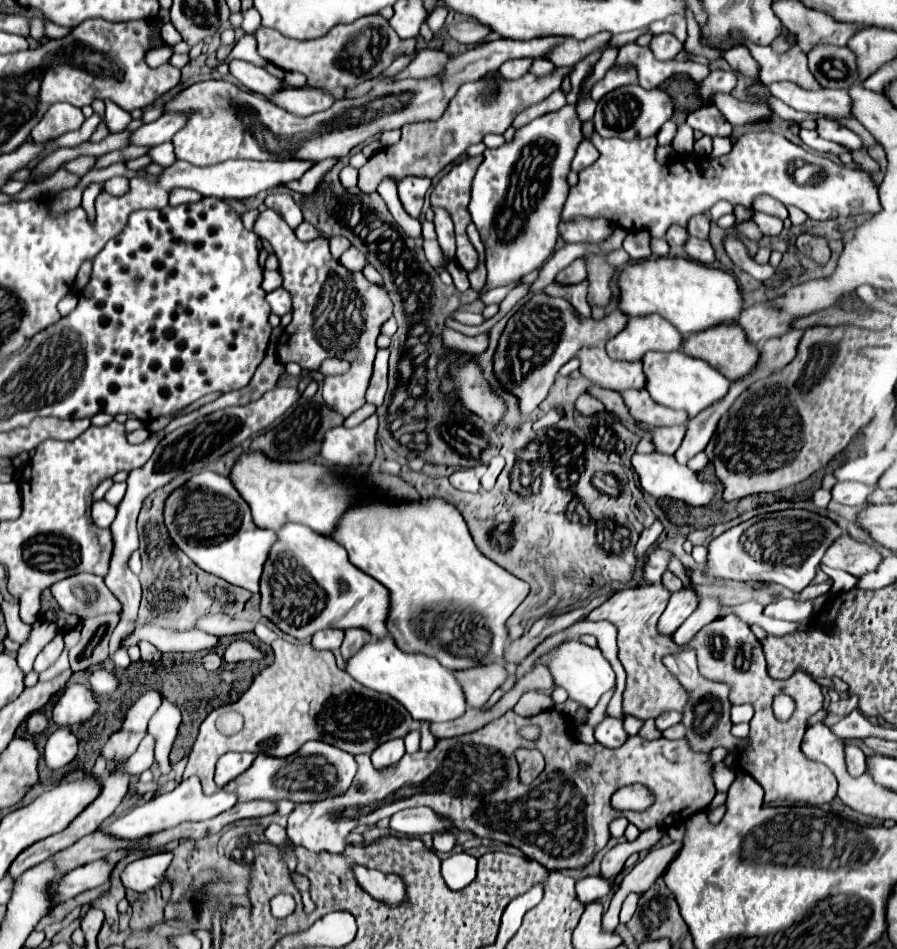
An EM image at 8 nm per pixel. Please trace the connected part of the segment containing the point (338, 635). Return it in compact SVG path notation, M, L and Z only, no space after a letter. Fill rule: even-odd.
M328 628L328 630L320 630L312 636L312 646L316 646L318 650L338 650L342 640L344 640L344 630Z

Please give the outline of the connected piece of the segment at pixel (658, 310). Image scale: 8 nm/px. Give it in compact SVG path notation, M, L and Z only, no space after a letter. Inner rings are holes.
M648 258L624 266L618 274L618 308L626 316L664 316L682 336L734 322L742 312L742 296L730 272L702 266L688 258Z

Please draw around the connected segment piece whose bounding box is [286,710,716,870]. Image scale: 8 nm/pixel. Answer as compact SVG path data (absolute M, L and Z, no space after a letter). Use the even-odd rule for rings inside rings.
M508 710L502 718L492 720L472 734L436 740L432 752L408 754L398 764L380 772L372 768L370 754L356 756L358 772L348 792L316 804L296 804L288 816L288 838L312 852L328 850L340 854L346 848L346 834L356 826L374 826L378 820L406 806L430 806L438 814L452 818L458 830L470 830L476 836L516 846L548 870L560 870L588 864L608 843L611 838L608 824L618 816L626 817L644 832L652 826L672 826L680 822L680 816L686 822L712 802L716 788L712 782L714 764L710 762L710 754L692 752L686 740L644 740L632 736L620 748L610 750L602 744L588 746L570 738L572 726L568 724L568 716L556 710L530 718ZM524 724L540 724L542 738L538 742L522 740L518 728ZM518 748L538 748L546 760L540 776L540 796L536 790L538 780L532 784L518 780L518 762L514 758ZM580 764L586 768L582 770ZM636 782L652 786L656 796L654 806L646 812L616 812L610 806L612 794Z

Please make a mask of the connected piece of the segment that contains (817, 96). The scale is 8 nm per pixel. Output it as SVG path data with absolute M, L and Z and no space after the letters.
M774 82L770 86L770 92L798 112L822 114L822 116L828 116L834 120L854 118L852 116L852 98L848 96L846 88L810 92L810 90L800 88L794 82Z

